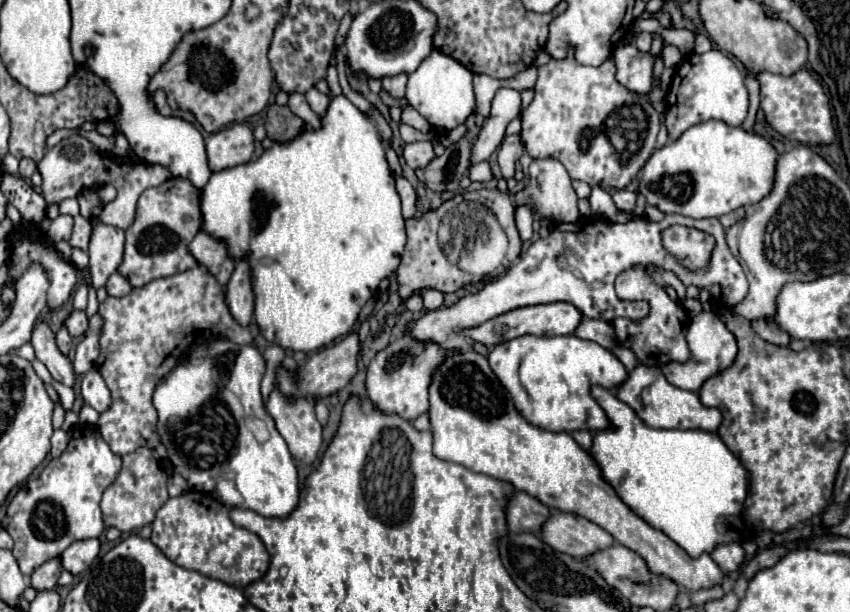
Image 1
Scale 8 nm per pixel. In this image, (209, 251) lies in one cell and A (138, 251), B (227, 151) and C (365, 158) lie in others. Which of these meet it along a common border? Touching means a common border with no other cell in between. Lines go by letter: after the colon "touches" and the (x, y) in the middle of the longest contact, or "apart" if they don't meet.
A: touches (190, 252)
B: apart
C: touches (222, 242)

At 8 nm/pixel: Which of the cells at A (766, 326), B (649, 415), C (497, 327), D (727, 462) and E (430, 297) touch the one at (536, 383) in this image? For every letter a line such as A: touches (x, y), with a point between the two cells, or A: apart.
A: apart
B: touches (621, 382)
C: touches (533, 335)
D: touches (600, 406)
E: apart

